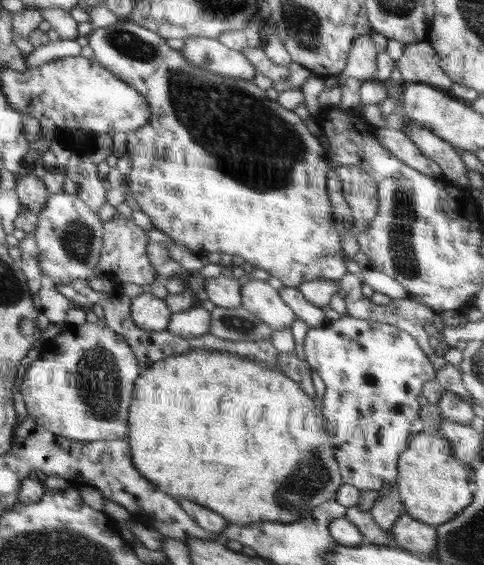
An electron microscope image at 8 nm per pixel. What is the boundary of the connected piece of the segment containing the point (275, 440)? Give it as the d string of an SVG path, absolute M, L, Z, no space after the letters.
M192 351L176 357L158 361L142 370L140 378L134 384L132 402L128 420L129 443L134 468L152 485L164 491L174 499L200 501L208 509L220 513L232 524L253 524L261 521L295 522L309 515L314 506L334 499L338 488L343 484L338 463L329 441L327 421L313 400L306 397L298 382L288 379L280 370L266 369L254 361L237 354L220 351Z

